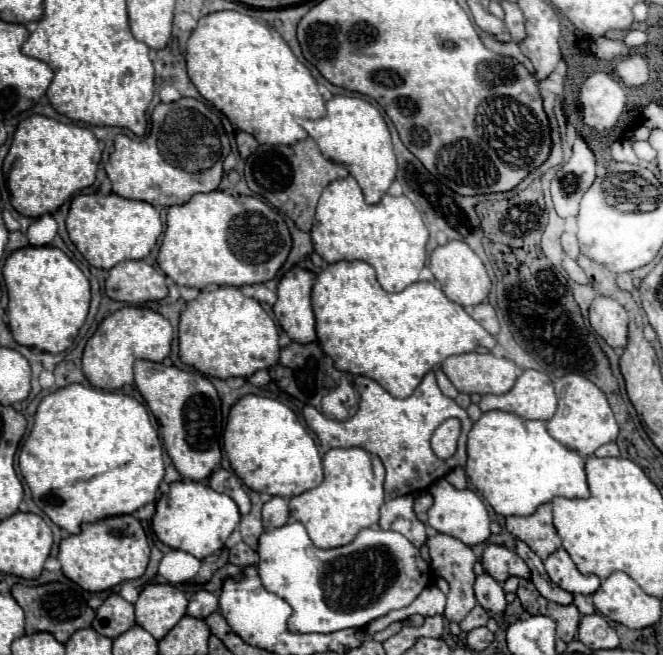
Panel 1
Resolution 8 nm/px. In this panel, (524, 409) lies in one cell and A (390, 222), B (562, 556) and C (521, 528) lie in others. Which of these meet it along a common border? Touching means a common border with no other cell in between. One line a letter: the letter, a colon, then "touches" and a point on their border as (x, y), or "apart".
A: apart
B: apart
C: apart

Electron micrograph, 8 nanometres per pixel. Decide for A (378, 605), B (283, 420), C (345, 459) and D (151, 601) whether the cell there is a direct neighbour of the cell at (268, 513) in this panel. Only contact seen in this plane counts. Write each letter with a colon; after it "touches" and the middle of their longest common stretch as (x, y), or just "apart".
A: touches (279, 526)
B: touches (279, 497)
C: touches (289, 510)
D: apart

